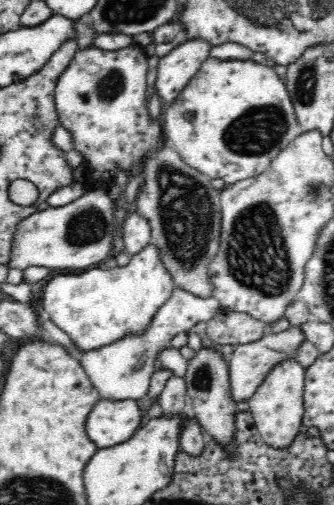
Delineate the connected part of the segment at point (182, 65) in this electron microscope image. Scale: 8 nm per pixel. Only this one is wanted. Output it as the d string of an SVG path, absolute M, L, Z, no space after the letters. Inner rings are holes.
M188 38L159 60L156 91L169 106L189 84L201 64L210 57L213 44L203 38Z

